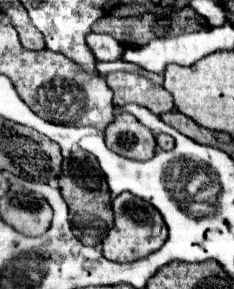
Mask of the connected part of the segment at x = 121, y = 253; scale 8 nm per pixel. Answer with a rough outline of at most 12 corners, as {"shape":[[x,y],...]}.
{"shape":[[122,192],[102,240],[112,262],[162,248],[168,228],[152,204]]}

